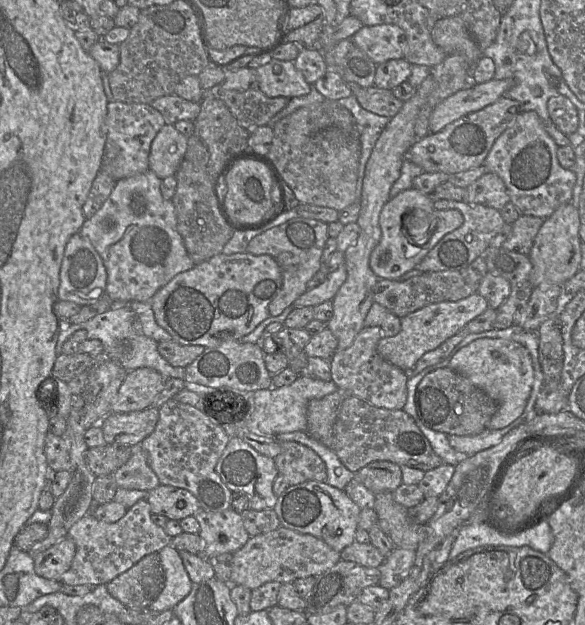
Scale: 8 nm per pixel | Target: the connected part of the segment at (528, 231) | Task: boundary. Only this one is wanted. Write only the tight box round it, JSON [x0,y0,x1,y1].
[501,215,543,256]

